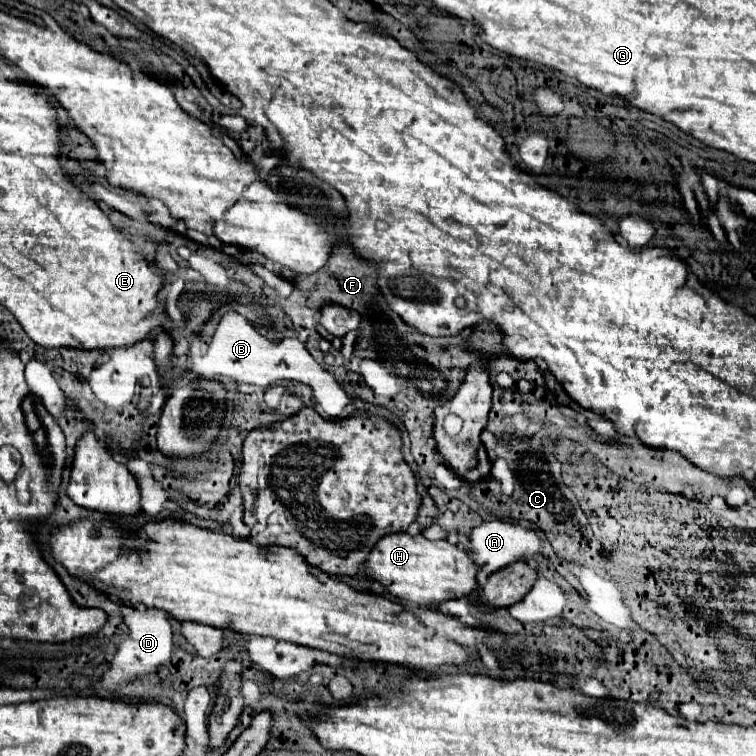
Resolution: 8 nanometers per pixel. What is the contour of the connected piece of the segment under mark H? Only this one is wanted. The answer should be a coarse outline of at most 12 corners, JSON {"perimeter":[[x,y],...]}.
{"perimeter":[[384,535],[366,575],[406,605],[478,587],[478,565],[446,539]]}

